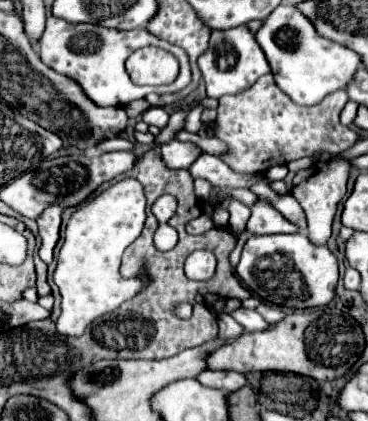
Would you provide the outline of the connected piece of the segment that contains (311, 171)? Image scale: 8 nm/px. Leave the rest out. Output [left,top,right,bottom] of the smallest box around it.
[291,161,349,245]

